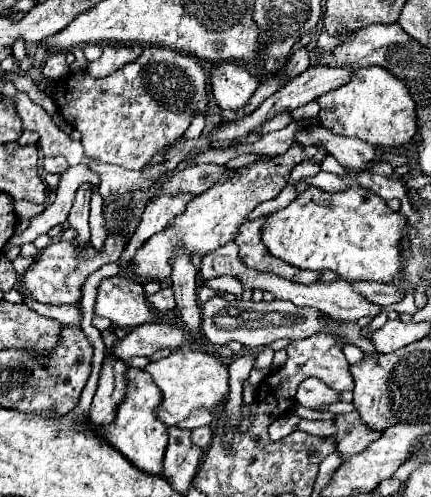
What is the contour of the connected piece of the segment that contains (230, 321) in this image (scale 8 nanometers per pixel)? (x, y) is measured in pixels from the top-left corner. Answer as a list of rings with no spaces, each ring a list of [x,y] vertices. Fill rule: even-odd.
[[[213,296],[211,300],[207,300],[201,306],[201,330],[211,344],[227,344],[229,340],[237,340],[237,342],[245,344],[247,348],[261,348],[277,338],[289,338],[289,340],[291,338],[307,338],[307,336],[319,332],[321,326],[323,326],[323,322],[321,322],[321,314],[317,310],[301,308],[301,306],[295,306],[293,302],[287,302],[287,300],[273,300],[271,302],[249,300],[249,302],[245,302],[245,300],[225,300],[225,298]]]

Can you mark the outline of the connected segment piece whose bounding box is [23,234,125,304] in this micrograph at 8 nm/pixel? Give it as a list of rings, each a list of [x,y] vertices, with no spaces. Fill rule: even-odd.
[[[121,234],[107,236],[105,252],[95,252],[93,248],[79,252],[75,248],[75,242],[53,242],[39,254],[33,266],[23,274],[23,284],[27,286],[31,296],[43,304],[77,304],[81,300],[81,286],[85,278],[95,270],[95,266],[117,262],[123,248],[125,242]]]

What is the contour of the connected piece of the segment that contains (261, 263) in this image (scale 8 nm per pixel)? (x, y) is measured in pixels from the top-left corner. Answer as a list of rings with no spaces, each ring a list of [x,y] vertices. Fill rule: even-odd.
[[[261,216],[257,220],[247,220],[239,228],[239,236],[237,236],[235,244],[239,246],[241,262],[245,262],[245,266],[249,266],[249,268],[255,268],[261,272],[271,272],[271,274],[277,274],[285,280],[305,284],[305,286],[321,280],[319,272],[293,268],[293,266],[285,264],[283,260],[275,258],[273,254],[269,254],[267,246],[263,246],[263,242],[261,242],[261,226],[265,224],[265,218],[267,216]]]

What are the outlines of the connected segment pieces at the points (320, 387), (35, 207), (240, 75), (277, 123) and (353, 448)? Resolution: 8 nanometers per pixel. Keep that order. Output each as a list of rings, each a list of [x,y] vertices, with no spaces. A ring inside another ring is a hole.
[[[305,378],[305,382],[301,382],[297,388],[295,400],[305,408],[321,408],[325,404],[337,402],[337,392],[317,378]]]
[[[15,202],[15,214],[21,220],[31,220],[33,216],[41,214],[45,210],[45,204],[33,204],[33,202]]]
[[[223,62],[211,72],[211,88],[221,110],[241,110],[257,90],[259,80],[239,64]]]
[[[285,112],[285,114],[279,114],[279,116],[271,118],[269,122],[265,122],[257,132],[259,132],[259,134],[267,134],[267,132],[273,132],[273,130],[281,130],[281,128],[285,128],[289,122],[291,122],[291,116]]]
[[[355,410],[349,414],[337,414],[333,418],[333,424],[337,432],[329,438],[333,438],[335,450],[339,452],[343,462],[347,462],[353,454],[359,454],[361,450],[365,450],[381,434],[381,432],[369,430],[367,426],[361,426],[361,418]]]

